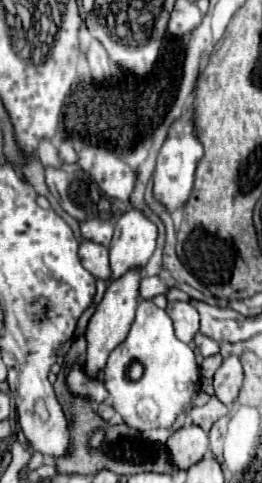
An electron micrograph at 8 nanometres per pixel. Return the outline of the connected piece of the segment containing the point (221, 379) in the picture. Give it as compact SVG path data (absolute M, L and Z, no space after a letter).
M230 354L214 374L216 396L224 404L230 404L238 396L238 392L242 388L242 380L244 380L244 370L242 370L240 356Z

